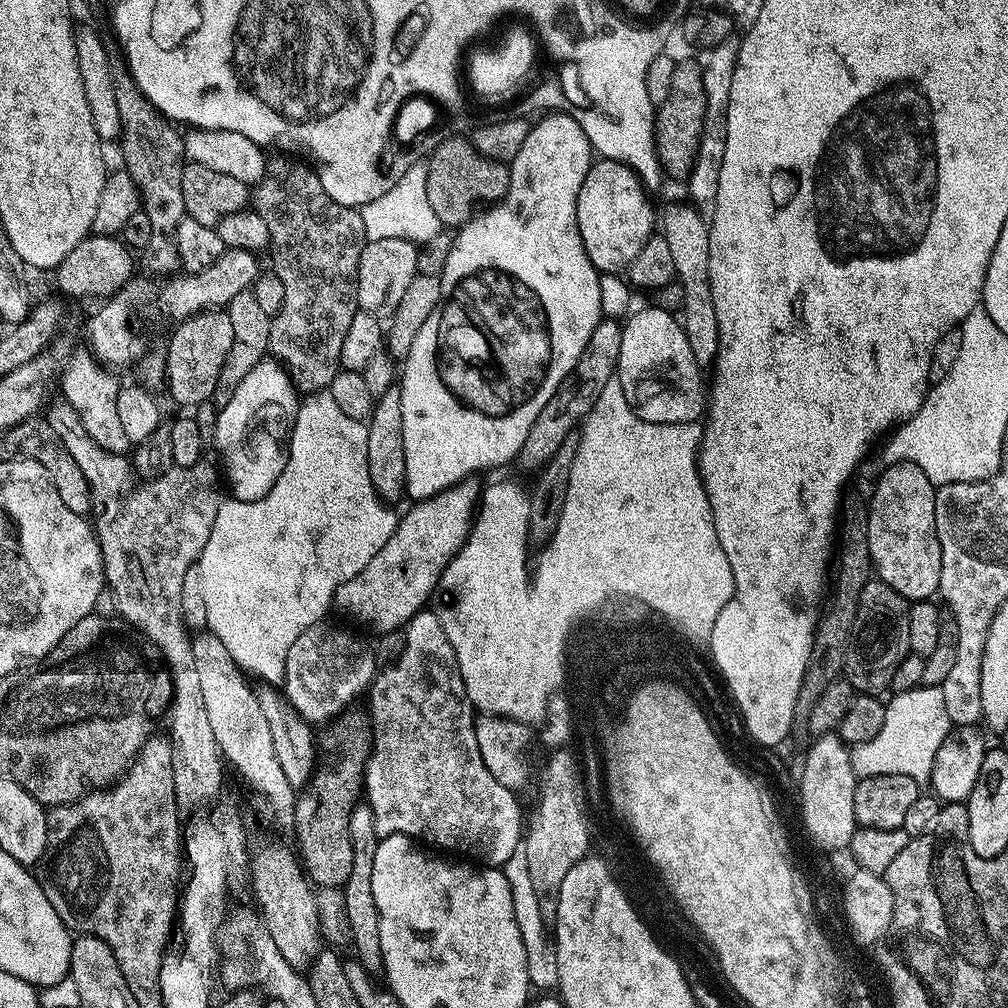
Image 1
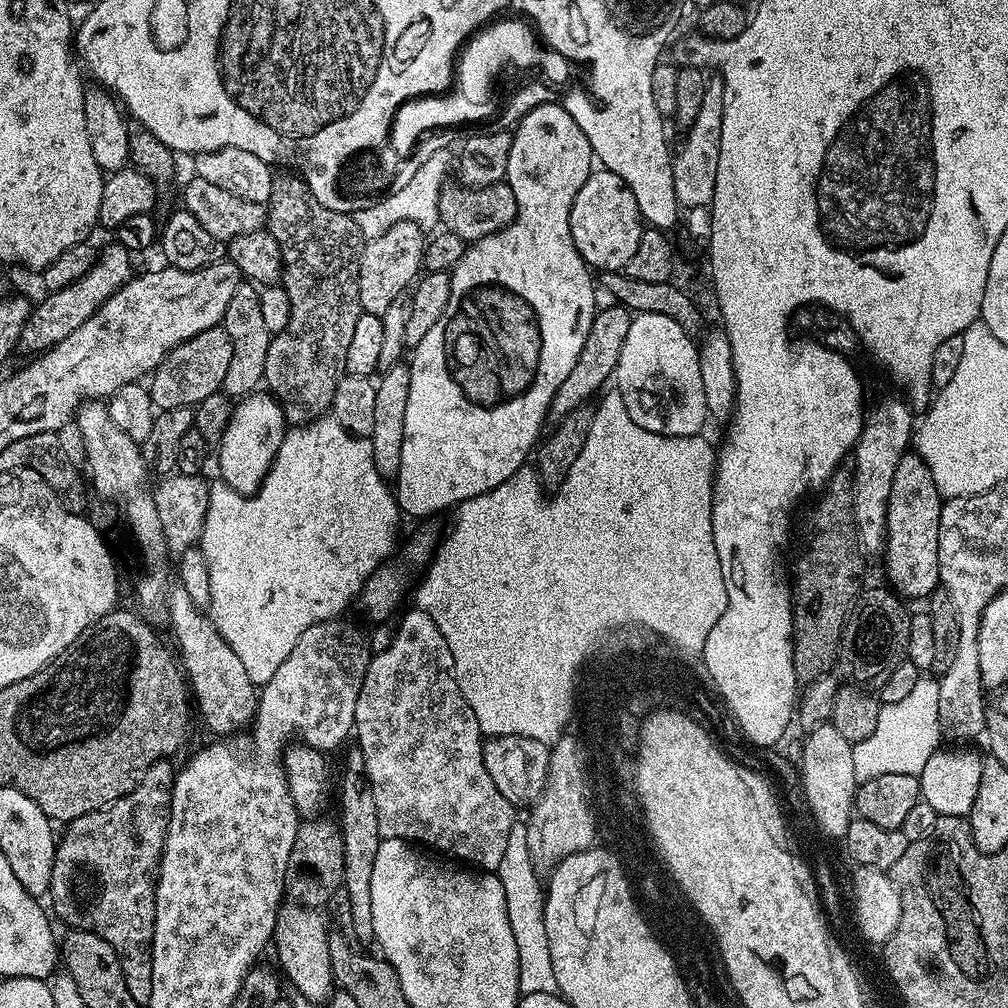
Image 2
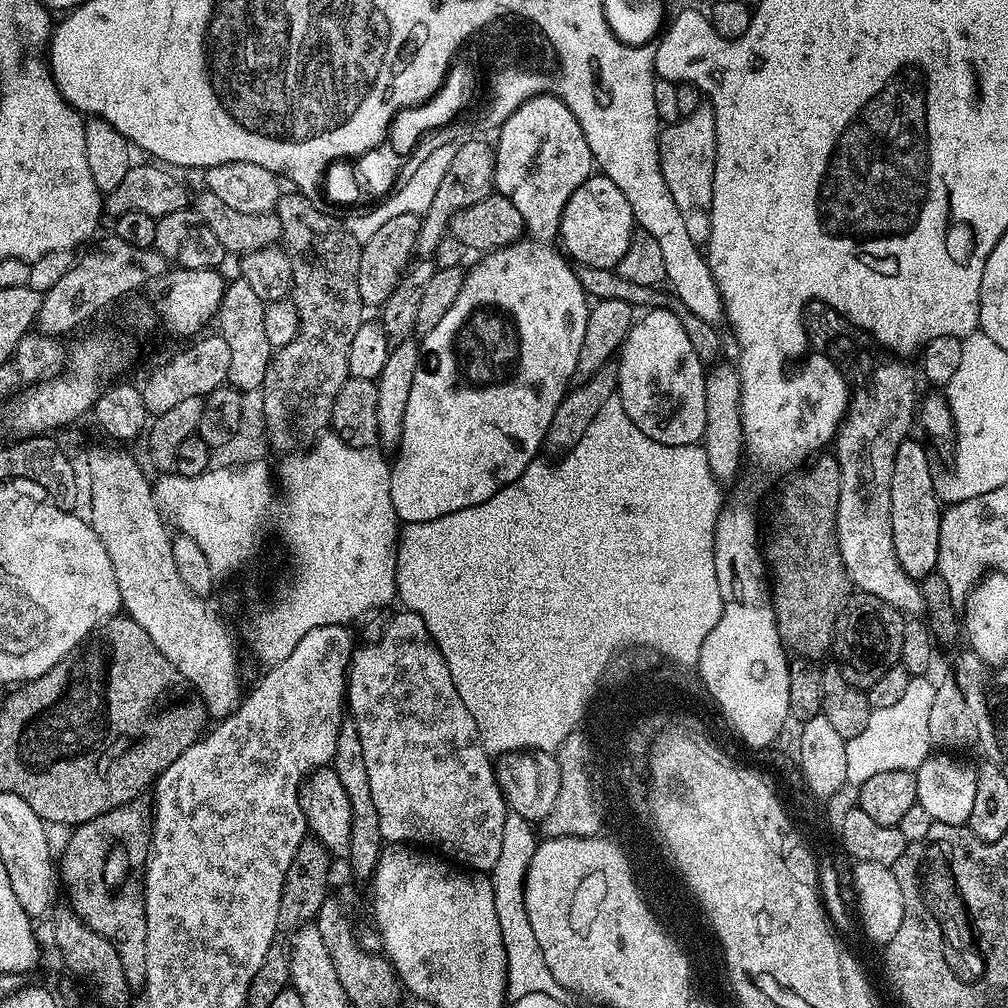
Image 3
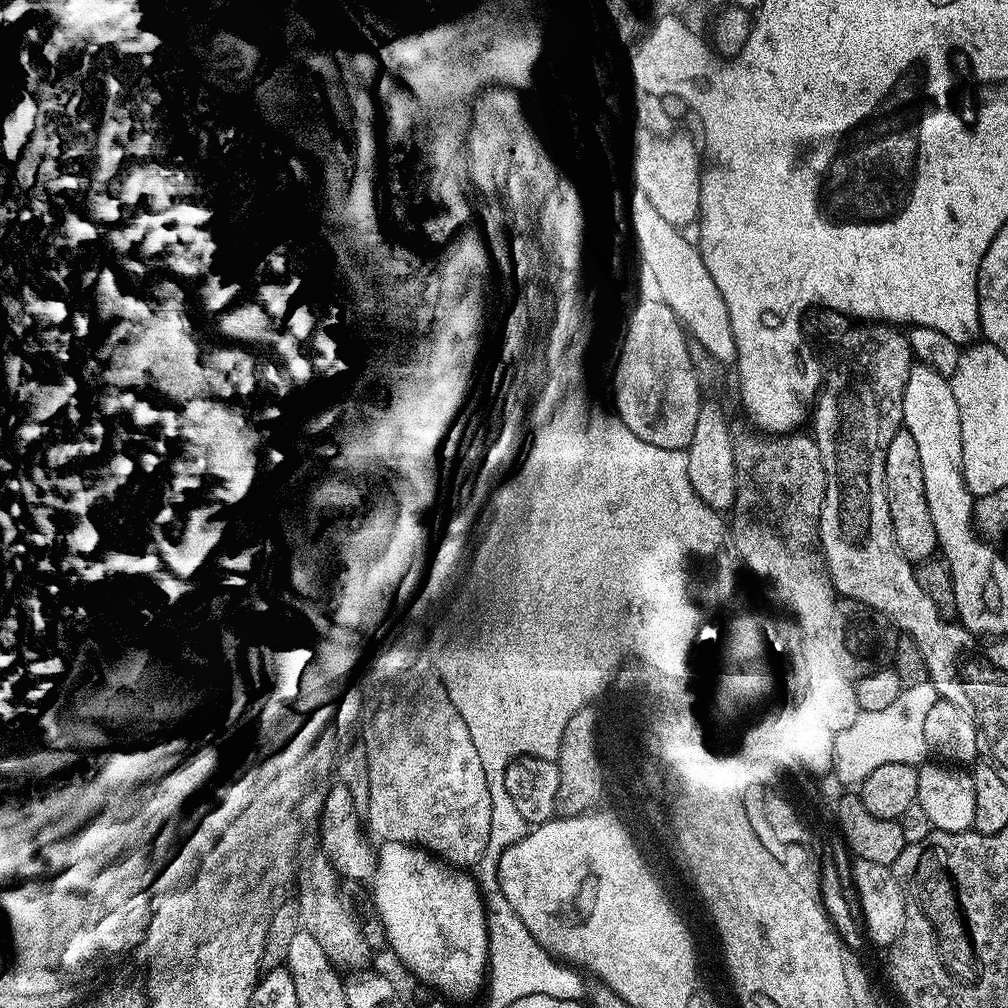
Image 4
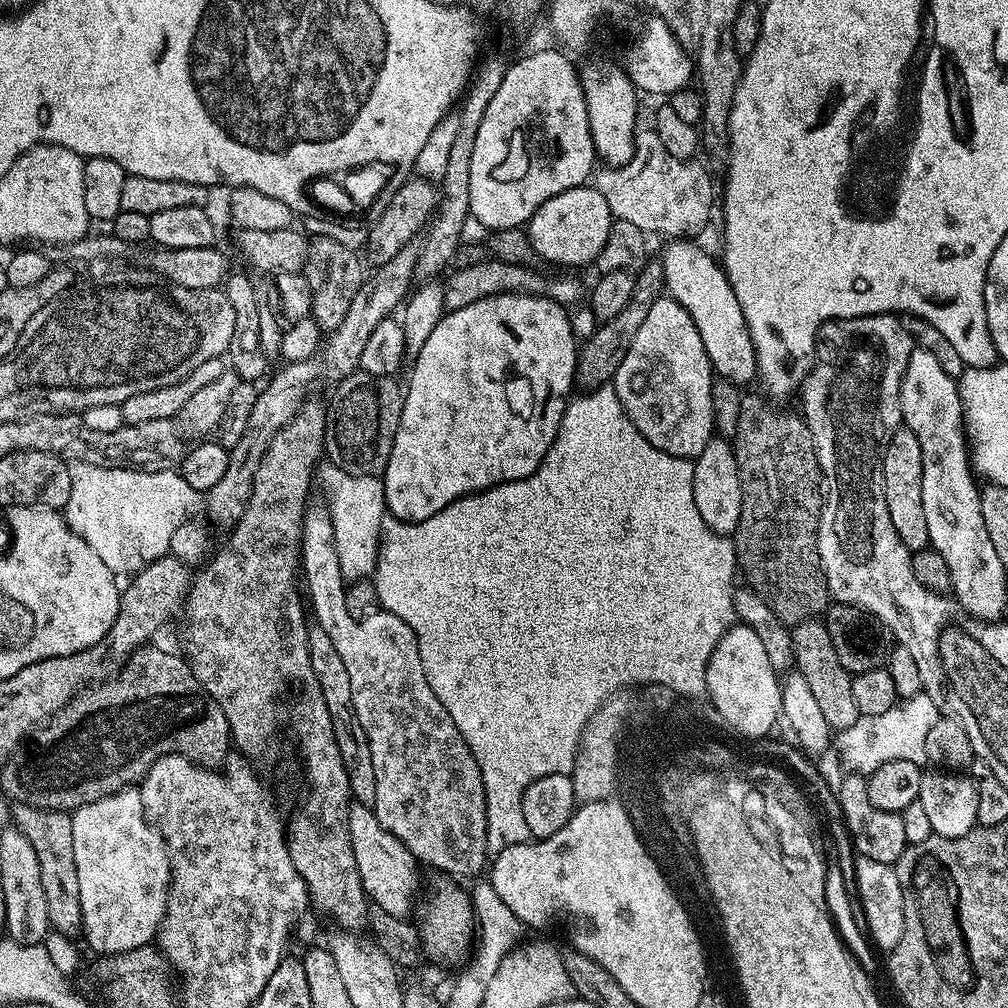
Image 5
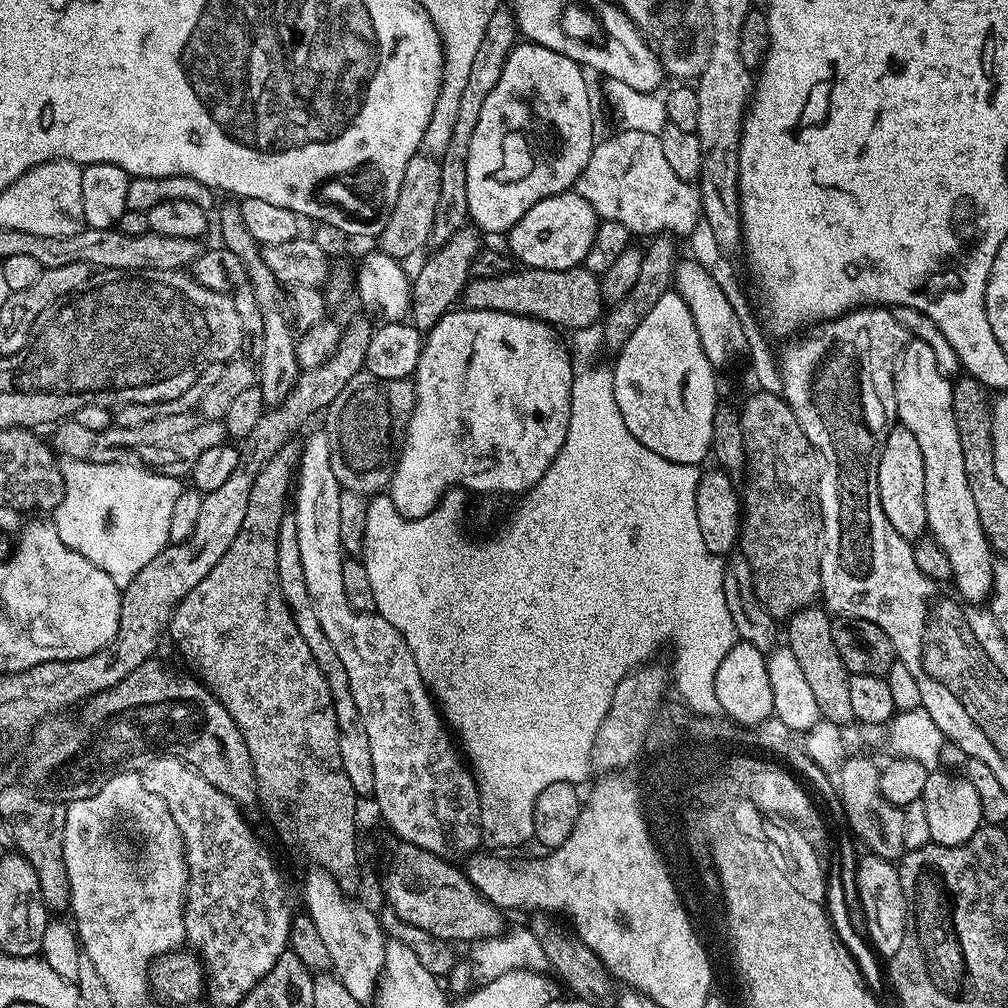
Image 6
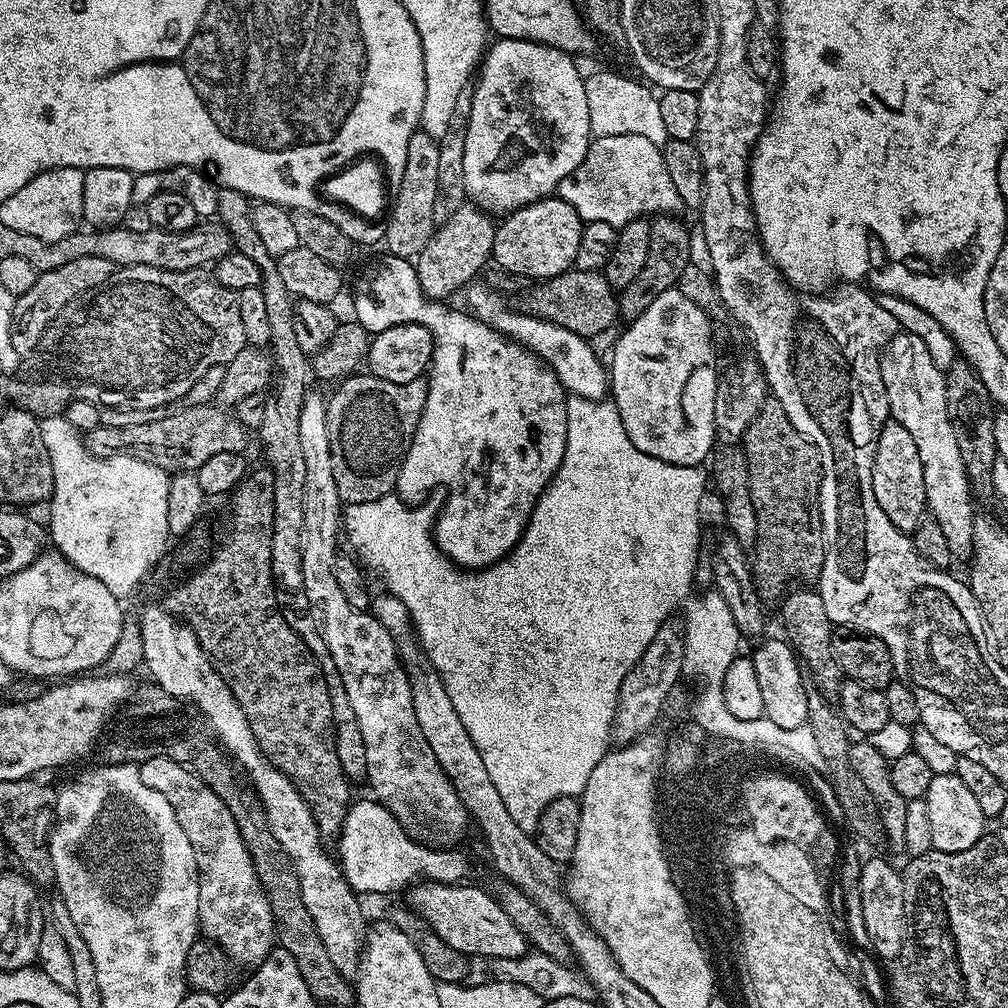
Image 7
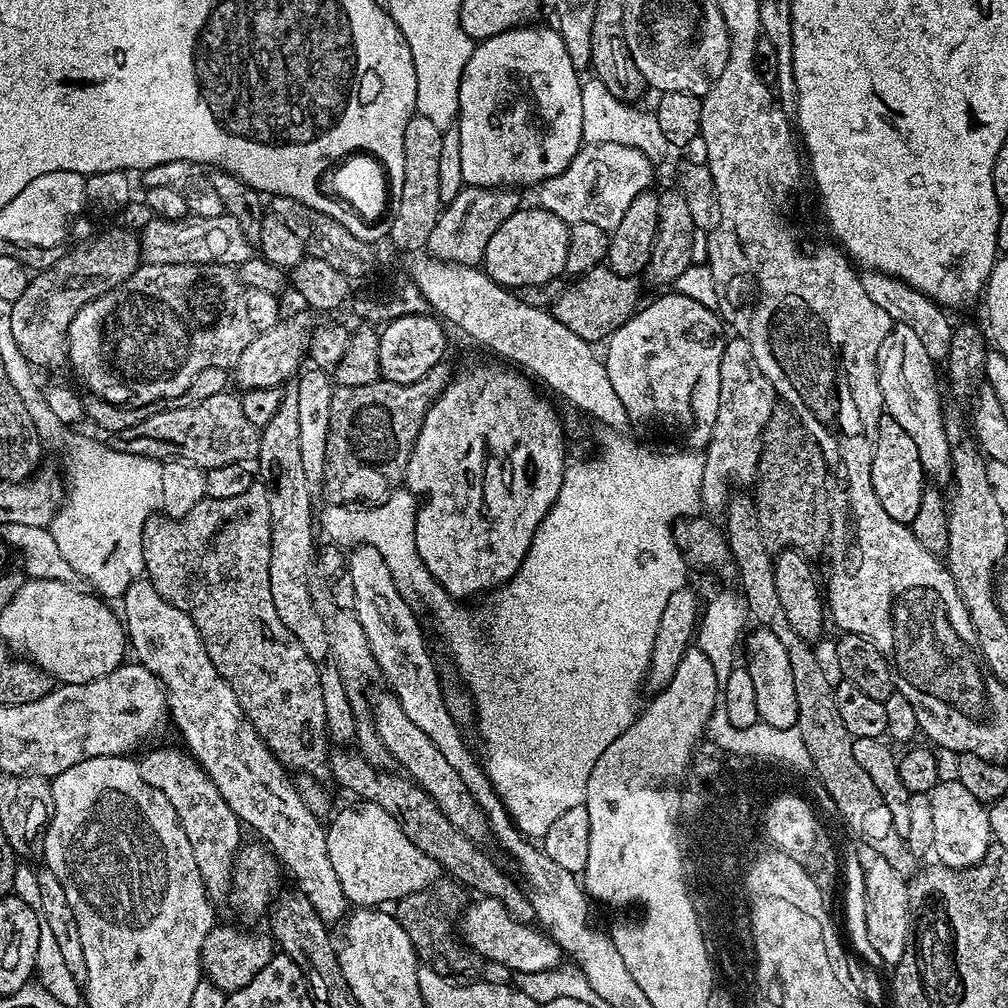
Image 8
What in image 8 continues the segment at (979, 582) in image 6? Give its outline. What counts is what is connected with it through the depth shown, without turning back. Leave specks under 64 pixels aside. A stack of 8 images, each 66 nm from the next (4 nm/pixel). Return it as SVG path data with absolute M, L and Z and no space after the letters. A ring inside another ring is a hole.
M901 324L893 326L890 334L882 338L882 346L878 346L876 373L878 386L882 390L884 399L884 411L890 418L894 418L894 422L898 422L898 426L902 426L902 430L906 430L906 434L910 434L914 446L918 446L918 462L922 462L925 477L937 485L944 486L952 479L953 444L950 443L946 434L945 409L940 408L940 388L936 385L936 368L937 365L930 358L930 354L926 354L926 346L922 346L922 342L914 335L914 330L910 330L910 326Z

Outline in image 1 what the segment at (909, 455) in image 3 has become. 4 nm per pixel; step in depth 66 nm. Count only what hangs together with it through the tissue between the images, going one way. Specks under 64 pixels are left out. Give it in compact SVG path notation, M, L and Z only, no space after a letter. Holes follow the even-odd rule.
M903 460L897 464L889 464L883 469L880 481L876 484L876 493L872 501L867 501L868 509L868 558L872 562L875 579L881 580L890 586L904 600L915 602L917 600L932 600L940 591L940 543L934 522L934 498L936 488L910 462Z

